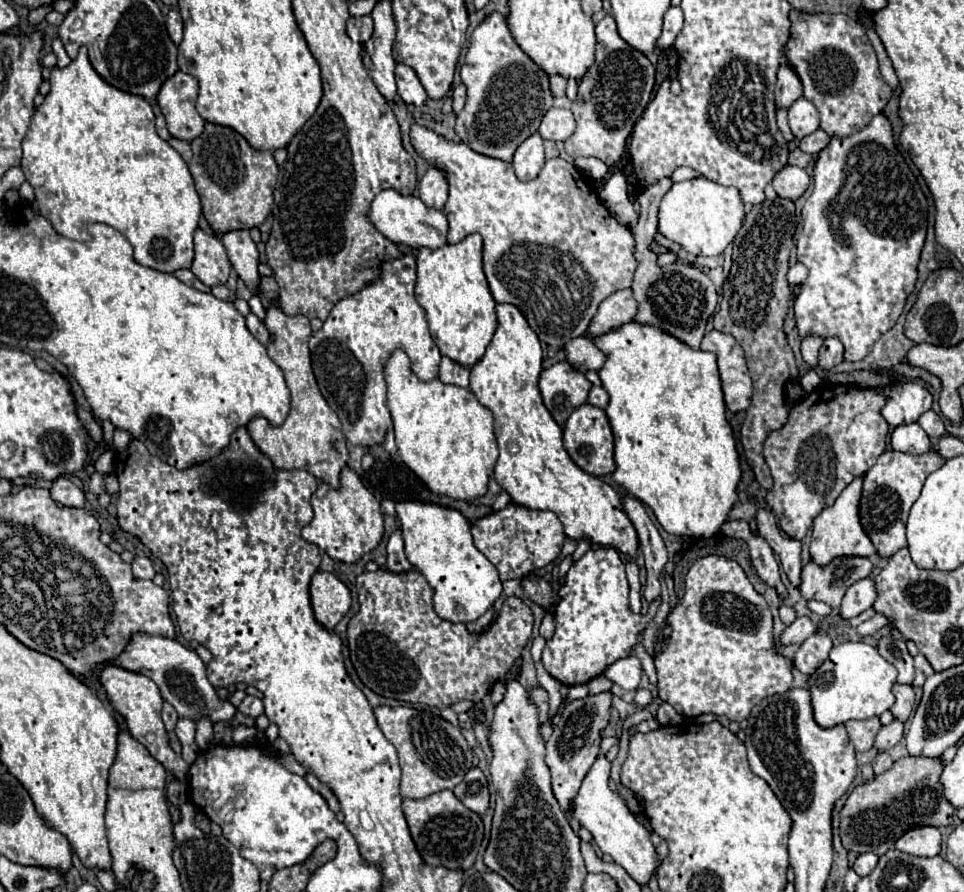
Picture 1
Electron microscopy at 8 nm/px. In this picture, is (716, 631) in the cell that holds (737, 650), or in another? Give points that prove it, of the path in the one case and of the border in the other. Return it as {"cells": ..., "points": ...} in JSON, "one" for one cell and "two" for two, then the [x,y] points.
{"cells":"one","points":[[732,646]]}

